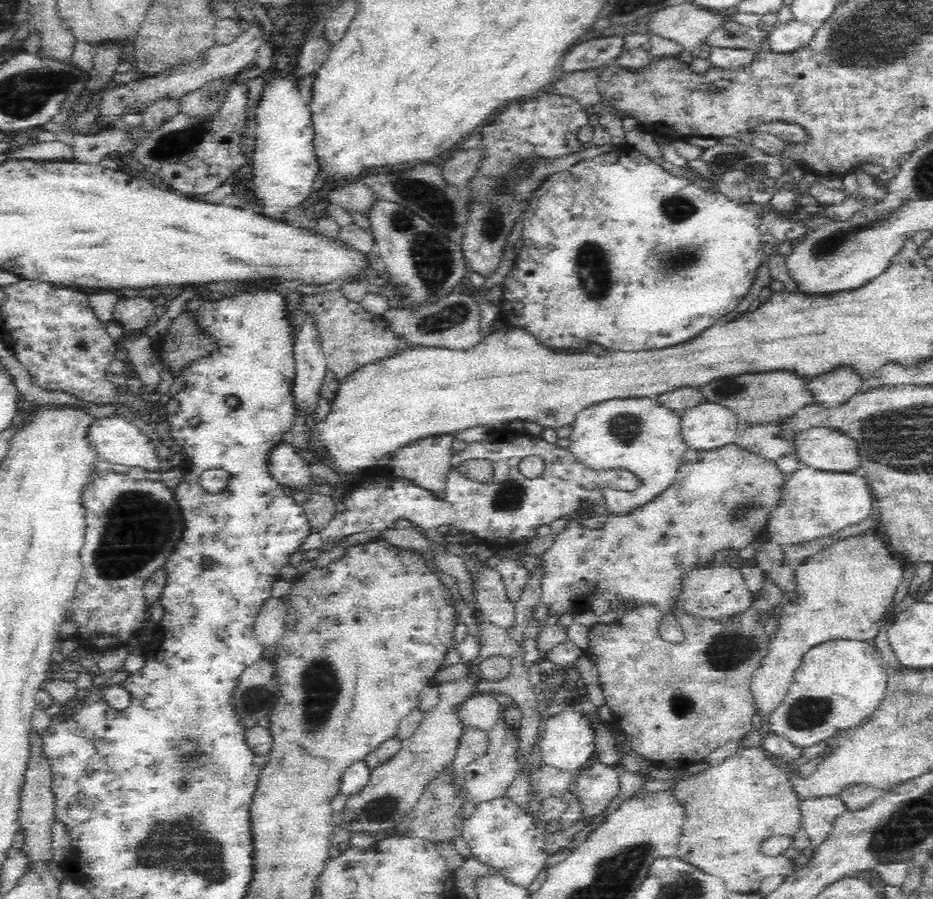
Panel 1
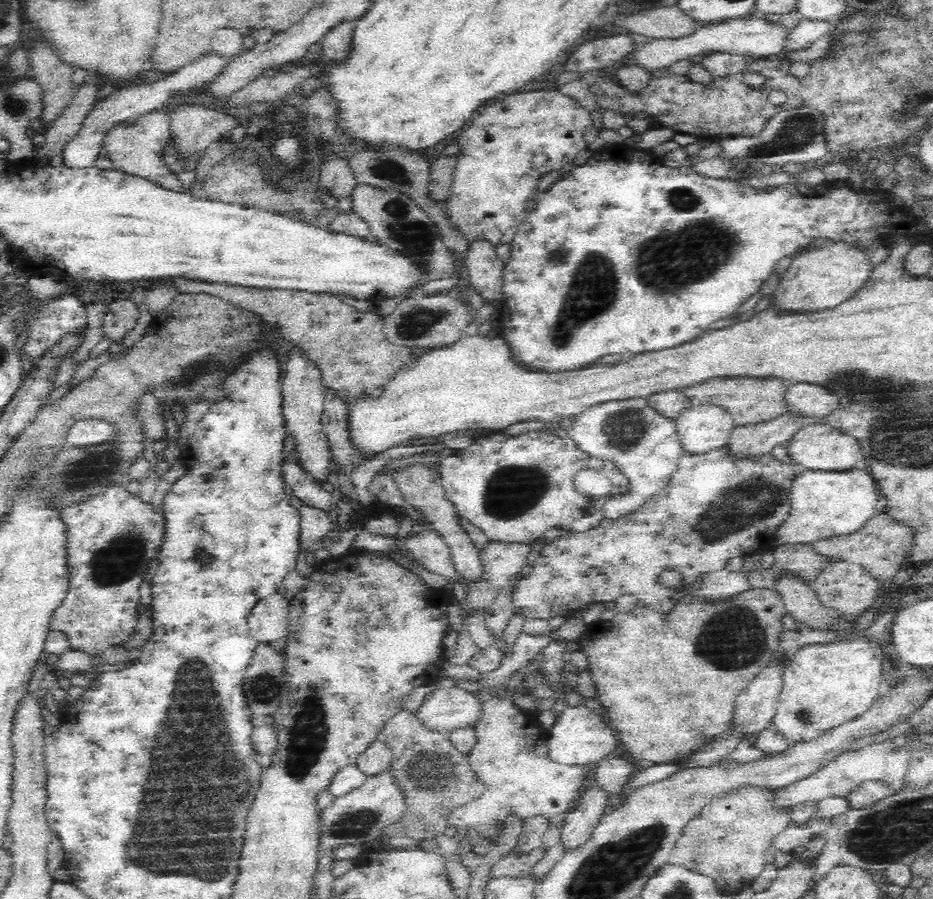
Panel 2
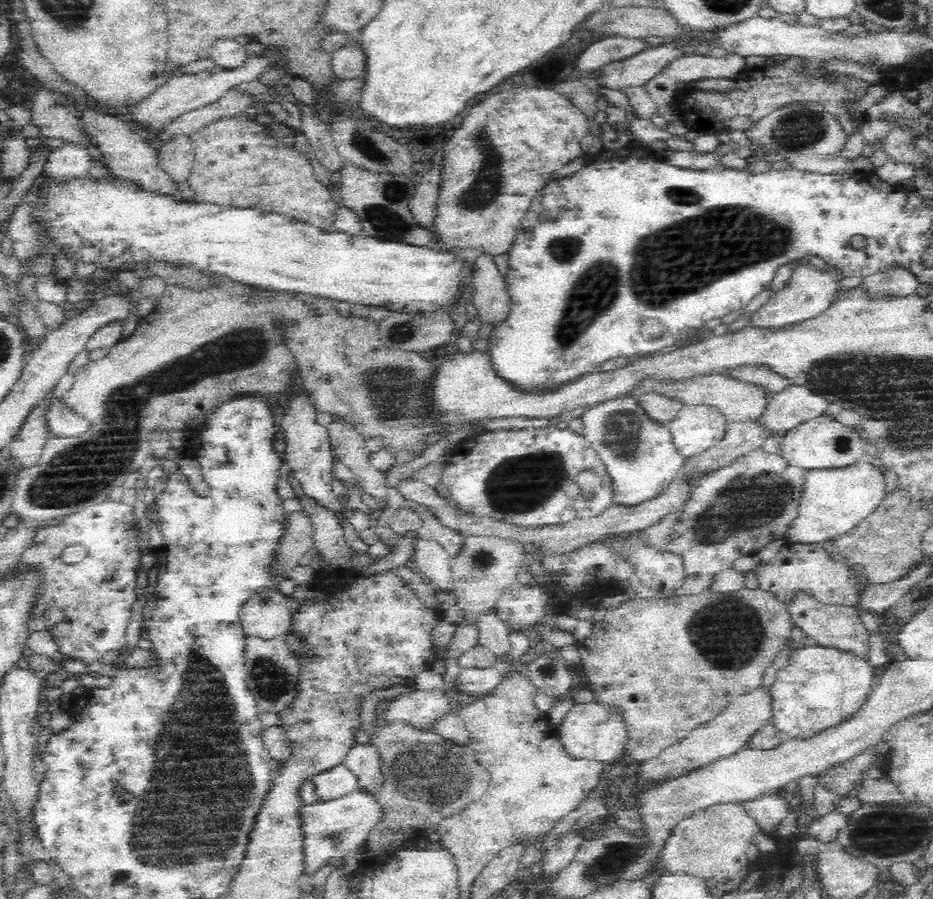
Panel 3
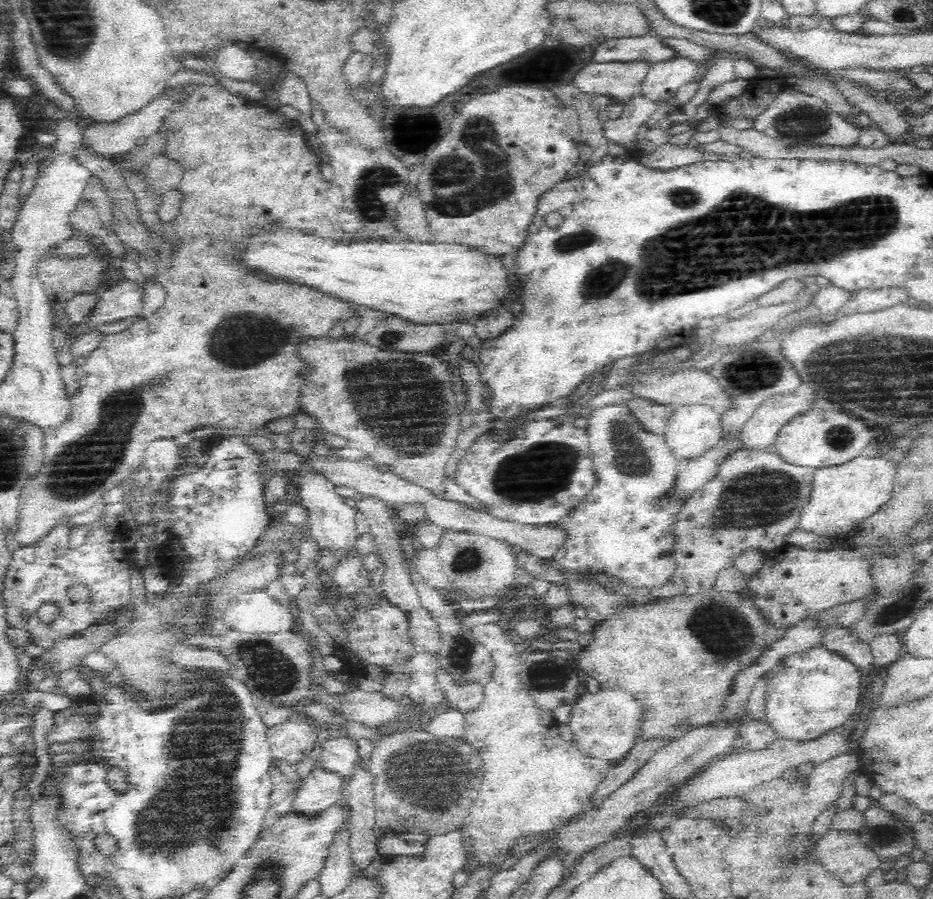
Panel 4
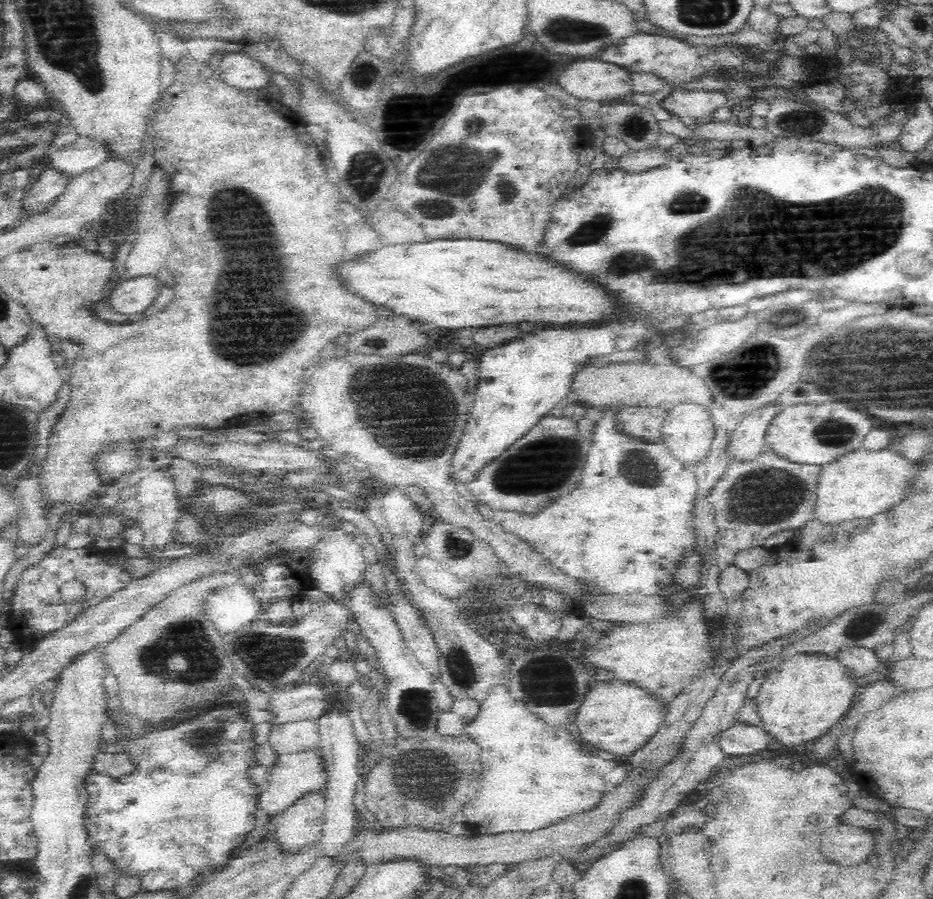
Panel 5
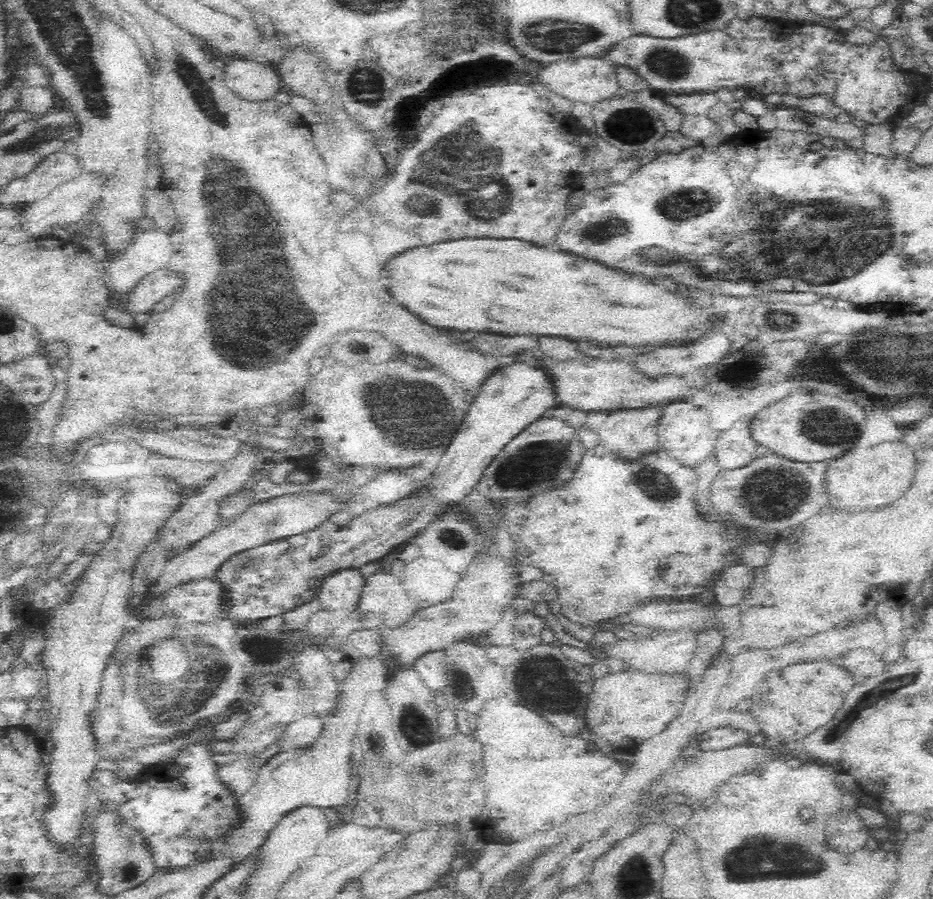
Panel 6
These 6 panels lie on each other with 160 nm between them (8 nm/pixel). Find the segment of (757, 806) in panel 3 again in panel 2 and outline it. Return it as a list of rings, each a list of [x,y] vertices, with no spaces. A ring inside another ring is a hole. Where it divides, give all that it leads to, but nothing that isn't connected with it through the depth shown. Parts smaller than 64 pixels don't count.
[[[887,741],[884,743],[886,747],[883,749],[876,743],[866,745],[857,751],[848,751],[842,756],[838,756],[834,762],[830,762],[828,766],[824,766],[822,770],[814,772],[812,776],[798,780],[794,784],[790,784],[784,788],[777,789],[770,806],[779,808],[779,810],[789,810],[790,807],[802,806],[802,804],[810,801],[818,802],[830,796],[848,797],[855,787],[867,780],[880,780],[893,786],[896,790],[903,789],[903,778],[908,768],[909,756],[912,748],[902,746],[898,752],[890,751],[892,743]]]

